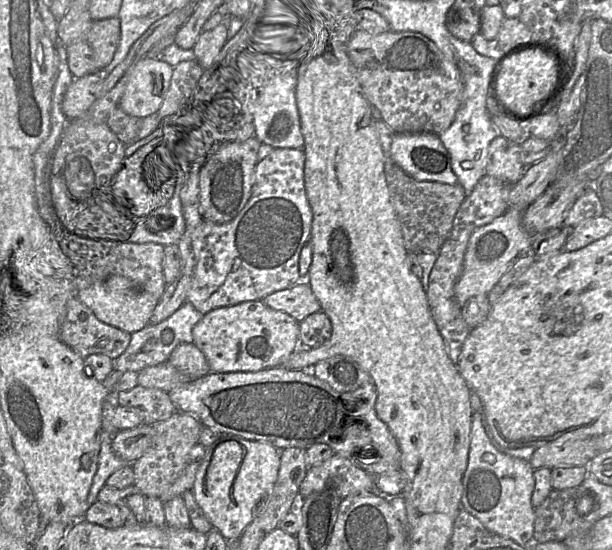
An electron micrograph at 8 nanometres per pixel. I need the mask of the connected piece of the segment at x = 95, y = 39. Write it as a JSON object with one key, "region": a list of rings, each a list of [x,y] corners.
{"region":[[[117,17],[94,20],[87,34],[87,42],[97,59],[98,69],[104,69],[112,61],[121,35]]]}

